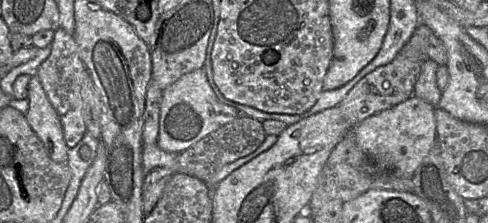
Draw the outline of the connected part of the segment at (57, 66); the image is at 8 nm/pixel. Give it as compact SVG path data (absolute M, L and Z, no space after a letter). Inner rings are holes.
M60 27L57 28L54 31L50 46L51 53L39 66L36 75L39 77L47 98L60 118L66 145L73 148L87 132L83 116L81 87L85 80L90 78L90 75L79 57L73 34L67 33Z

